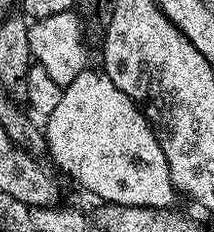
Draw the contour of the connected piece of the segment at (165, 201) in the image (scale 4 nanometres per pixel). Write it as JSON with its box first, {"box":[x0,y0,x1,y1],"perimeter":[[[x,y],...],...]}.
{"box":[46,67,178,209],"perimeter":[[[89,67],[74,79],[74,83],[63,86],[64,94],[46,118],[48,138],[47,156],[56,160],[64,173],[69,173],[84,189],[89,189],[99,200],[114,205],[137,205],[147,209],[172,209],[178,194],[170,179],[170,167],[166,155],[156,138],[156,131],[148,124],[139,105],[131,101],[102,71]]]}

